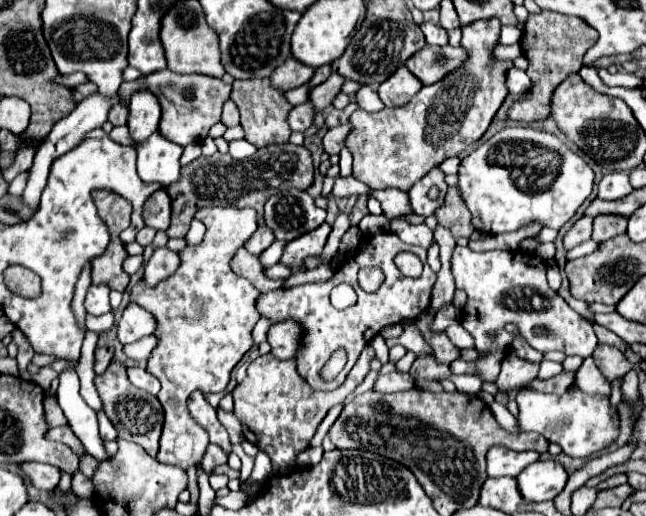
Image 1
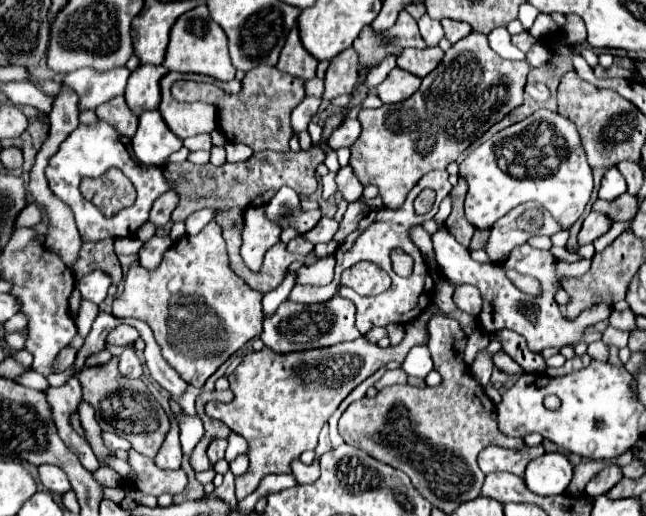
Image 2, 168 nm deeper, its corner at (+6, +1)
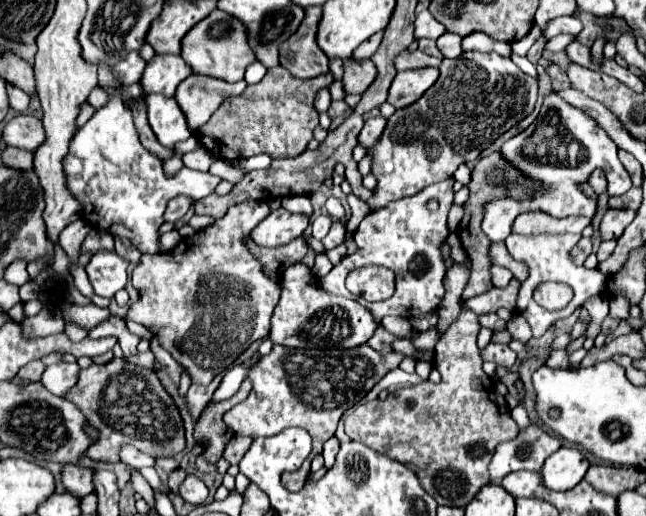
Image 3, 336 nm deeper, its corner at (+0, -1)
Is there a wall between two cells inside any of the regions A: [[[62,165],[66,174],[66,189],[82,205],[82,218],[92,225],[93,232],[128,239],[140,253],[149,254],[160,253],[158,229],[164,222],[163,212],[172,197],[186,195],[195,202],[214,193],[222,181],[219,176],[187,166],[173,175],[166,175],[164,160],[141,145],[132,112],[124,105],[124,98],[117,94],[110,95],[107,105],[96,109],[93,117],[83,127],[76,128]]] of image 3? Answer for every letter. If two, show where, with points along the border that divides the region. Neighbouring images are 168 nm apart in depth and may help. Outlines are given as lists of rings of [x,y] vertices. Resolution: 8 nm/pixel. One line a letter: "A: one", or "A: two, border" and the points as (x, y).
A: one

